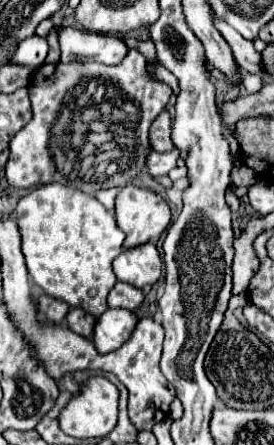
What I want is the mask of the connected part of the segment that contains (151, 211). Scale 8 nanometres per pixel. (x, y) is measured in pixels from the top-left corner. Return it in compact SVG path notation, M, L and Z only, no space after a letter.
M125 185L115 201L117 225L125 231L125 249L143 245L169 227L171 209L157 193Z

